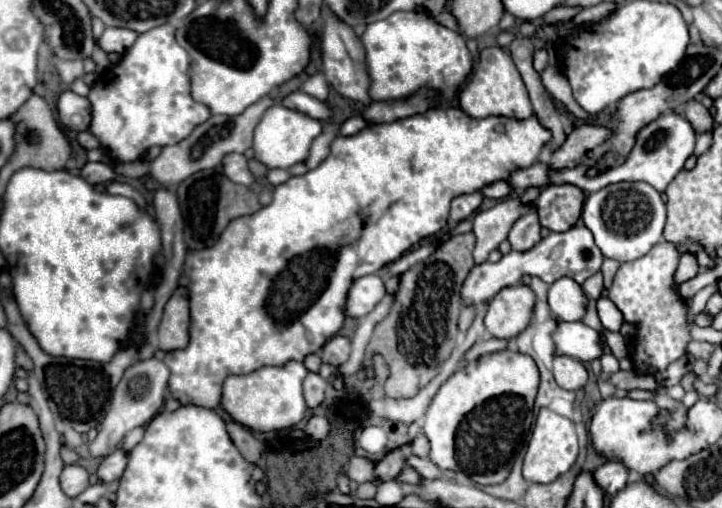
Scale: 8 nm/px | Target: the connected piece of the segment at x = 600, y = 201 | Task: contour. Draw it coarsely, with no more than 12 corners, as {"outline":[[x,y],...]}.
{"outline":[[648,183],[590,193],[584,225],[606,259],[640,259],[666,223]]}

